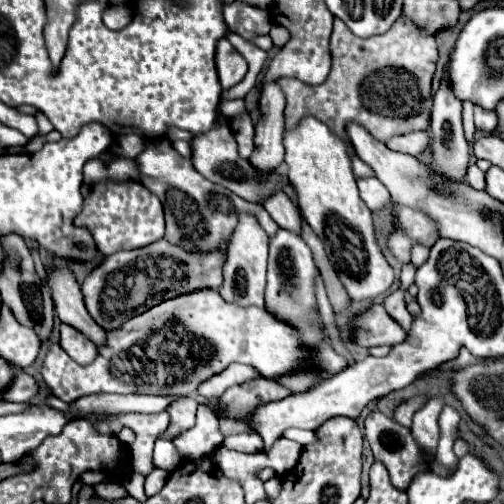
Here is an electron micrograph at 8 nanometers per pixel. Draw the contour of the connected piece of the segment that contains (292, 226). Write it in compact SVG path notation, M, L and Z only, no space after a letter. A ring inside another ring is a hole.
M278 191L278 195L270 195L270 199L266 199L266 203L262 203L262 207L270 213L270 217L276 219L276 223L282 229L300 233L298 231L300 229L300 217L298 217L300 213L298 213L298 207L282 191Z

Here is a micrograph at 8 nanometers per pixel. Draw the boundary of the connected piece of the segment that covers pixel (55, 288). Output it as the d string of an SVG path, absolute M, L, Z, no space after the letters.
M62 267L62 269L46 269L46 285L48 285L50 293L52 293L56 317L62 323L68 323L68 325L76 327L78 331L82 331L84 335L94 339L94 343L98 347L104 345L106 333L88 315L82 293L80 293L80 285L78 285L74 273L70 269L66 269L66 267Z

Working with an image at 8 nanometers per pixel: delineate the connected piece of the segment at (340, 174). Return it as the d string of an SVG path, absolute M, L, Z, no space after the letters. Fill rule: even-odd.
M306 115L294 129L284 133L284 147L284 163L288 165L288 179L298 195L298 207L308 225L322 239L326 255L350 299L370 301L374 295L384 293L392 285L394 273L376 243L372 213L358 195L350 145L334 135L322 121Z

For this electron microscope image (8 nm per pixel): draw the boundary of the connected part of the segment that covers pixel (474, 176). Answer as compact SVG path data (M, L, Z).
M475 164L469 166L466 174L466 181L476 190L485 190L485 173Z

